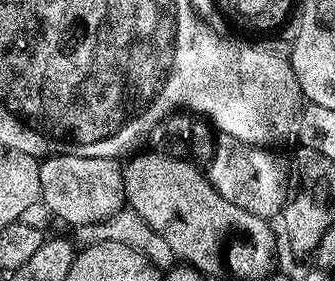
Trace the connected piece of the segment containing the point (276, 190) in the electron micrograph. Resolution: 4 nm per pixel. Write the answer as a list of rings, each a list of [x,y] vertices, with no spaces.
[[[221,135],[217,139],[215,153],[207,164],[207,178],[219,193],[219,197],[231,201],[231,205],[239,205],[239,209],[247,209],[247,213],[255,217],[273,221],[280,216],[285,204],[289,202],[291,186],[289,187],[288,173],[269,151],[272,150]]]

